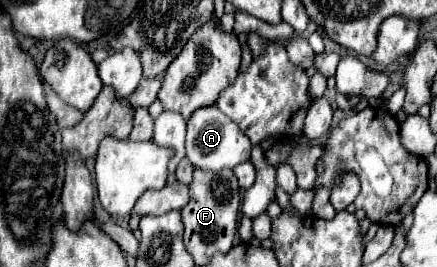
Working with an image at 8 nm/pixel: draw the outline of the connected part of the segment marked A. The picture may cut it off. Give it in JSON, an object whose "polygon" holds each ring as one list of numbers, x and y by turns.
{"polygon":[[217,105,197,109,191,115,191,119,187,121,185,149,187,149,189,161,197,169,205,169,205,171,221,171,223,167,233,169,235,165,251,159,251,141,249,141,249,137,245,137,245,133,241,133,241,129,237,129,237,123,233,119,225,117,225,113,221,113,217,109]]}

